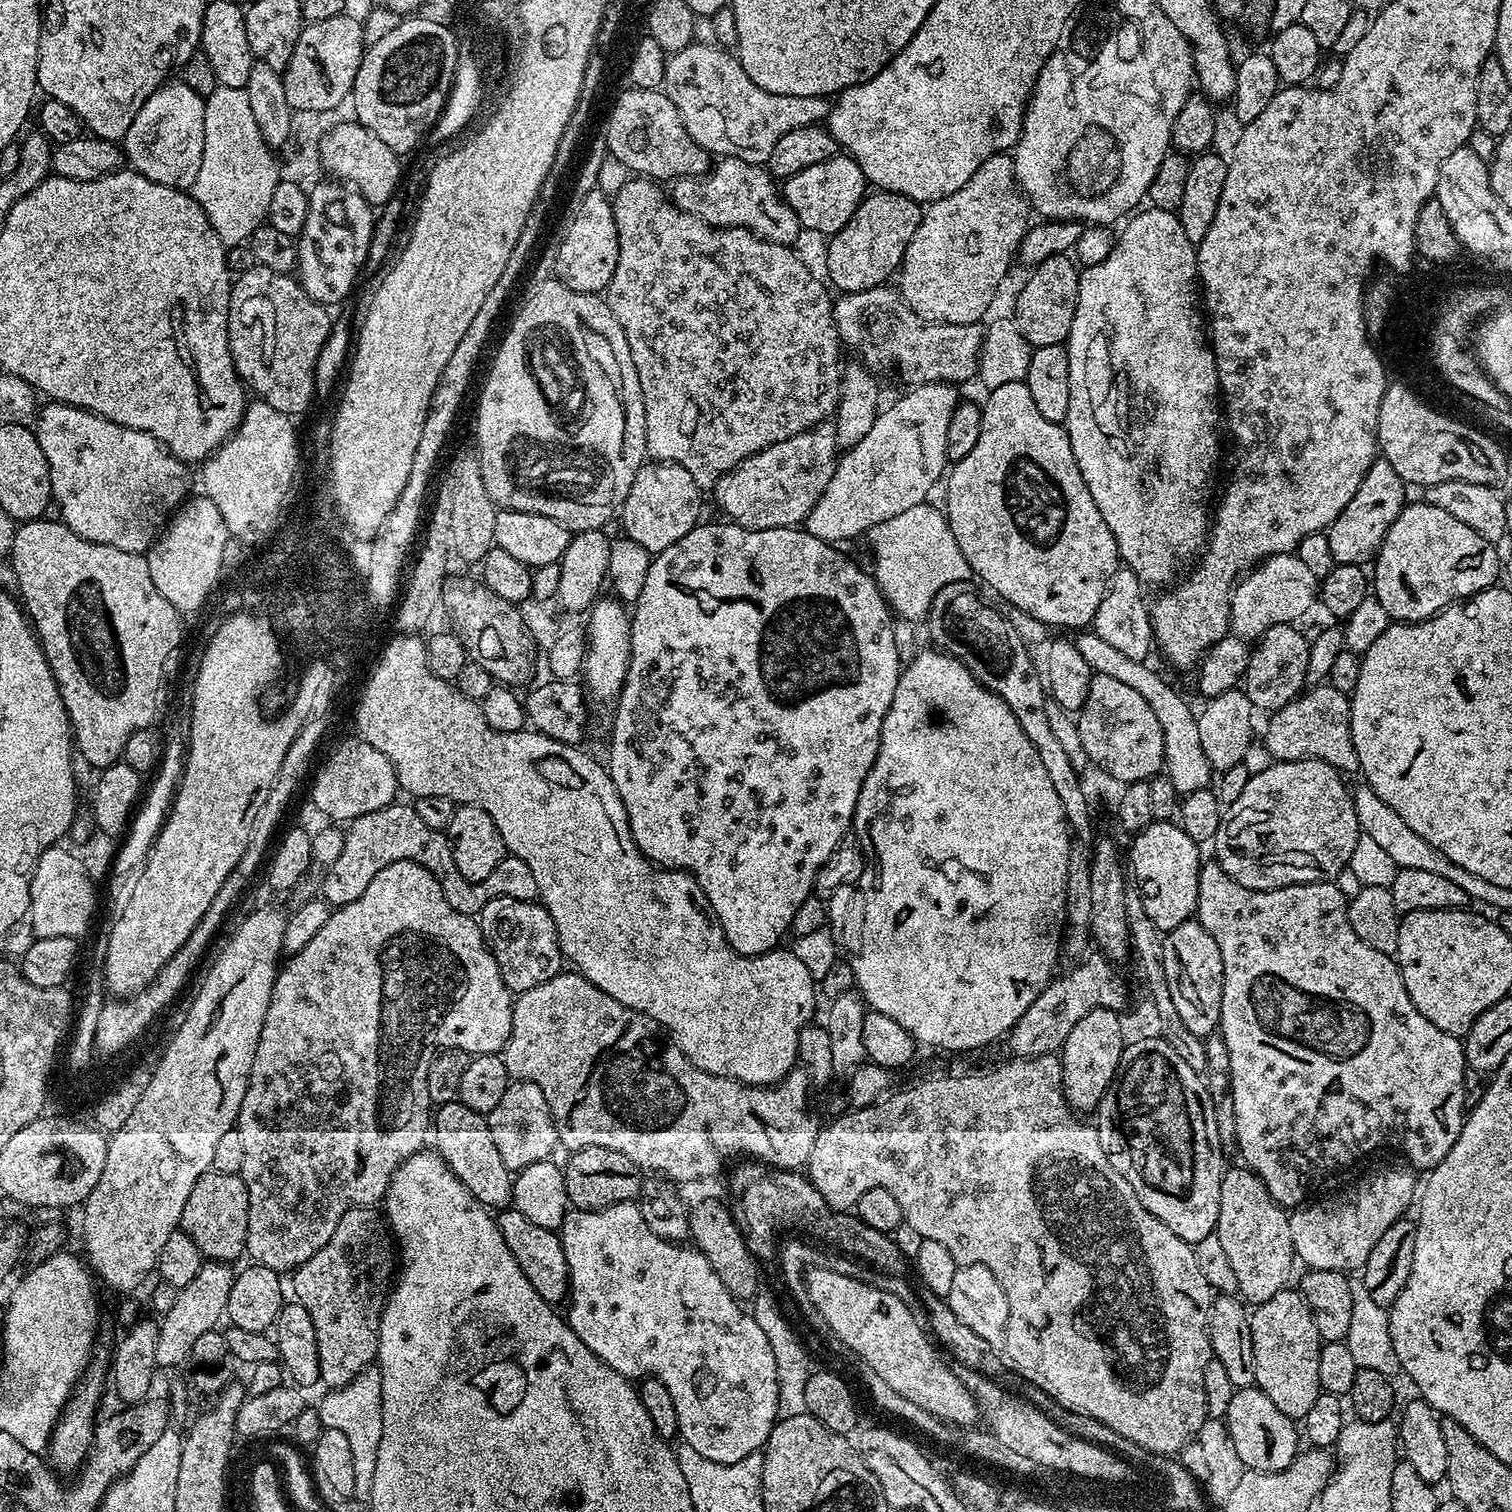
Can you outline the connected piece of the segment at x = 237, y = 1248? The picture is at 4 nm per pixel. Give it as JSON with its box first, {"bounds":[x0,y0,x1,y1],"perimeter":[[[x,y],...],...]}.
{"bounds":[179,1171,250,1262],"perimeter":[[[208,1171],[194,1182],[190,1198],[182,1210],[179,1231],[190,1234],[194,1246],[204,1255],[208,1262],[236,1262],[239,1256],[245,1255],[246,1222],[250,1214],[248,1191],[240,1176],[218,1174]]]}

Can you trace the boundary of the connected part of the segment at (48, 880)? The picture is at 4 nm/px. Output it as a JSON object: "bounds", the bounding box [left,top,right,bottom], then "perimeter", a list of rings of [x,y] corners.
{"bounds":[27,846,96,939],"perimeter":[[[49,846],[41,852],[36,860],[36,866],[32,870],[32,885],[28,891],[28,915],[27,919],[32,920],[32,936],[35,939],[42,938],[80,938],[88,928],[92,920],[92,911],[96,908],[96,888],[94,881],[87,876],[83,869],[82,862],[76,856],[75,851],[60,848],[64,846]]]}

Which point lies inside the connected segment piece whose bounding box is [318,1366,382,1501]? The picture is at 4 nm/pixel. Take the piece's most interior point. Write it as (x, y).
(354, 1411)

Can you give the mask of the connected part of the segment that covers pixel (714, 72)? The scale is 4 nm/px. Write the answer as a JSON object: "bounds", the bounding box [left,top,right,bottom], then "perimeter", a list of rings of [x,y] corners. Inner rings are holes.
{"bounds":[664,42,830,166],"perimeter":[[[693,42],[690,46],[673,53],[668,59],[664,81],[668,96],[684,118],[687,132],[709,155],[718,158],[741,158],[743,161],[761,166],[767,165],[778,138],[790,134],[790,130],[827,121],[830,111],[829,101],[823,96],[770,94],[770,90],[762,90],[762,86],[750,81],[750,76],[742,68],[739,59],[731,51],[719,46],[702,46]]]}

